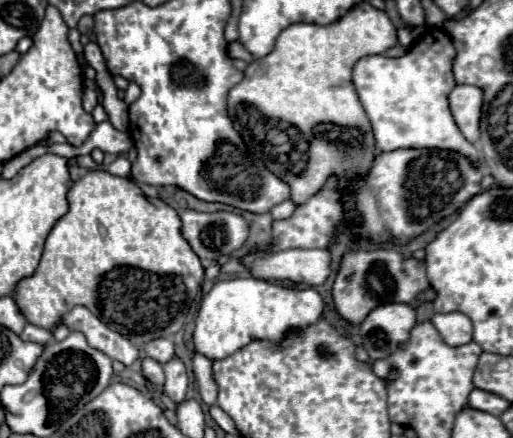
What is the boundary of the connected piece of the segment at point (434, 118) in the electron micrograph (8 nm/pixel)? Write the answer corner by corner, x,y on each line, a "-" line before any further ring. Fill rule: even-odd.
426,28
426,34
422,34
404,56
388,58
384,54
374,54
364,56
354,64
352,82
354,86
358,86
360,102
366,114
370,116
378,150
390,152
396,148
442,148
442,150
456,150
474,164
480,162
478,150
460,134
460,130
456,130
456,122
452,122
452,114
448,110
448,94
452,86
456,86
452,78
454,56
456,50
452,46
450,36
442,28

